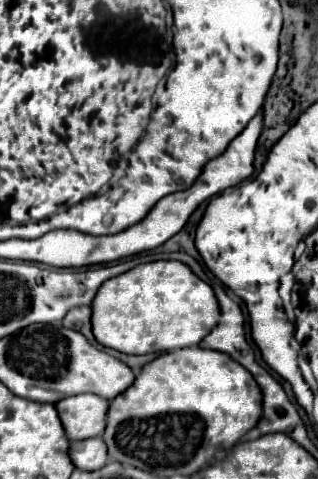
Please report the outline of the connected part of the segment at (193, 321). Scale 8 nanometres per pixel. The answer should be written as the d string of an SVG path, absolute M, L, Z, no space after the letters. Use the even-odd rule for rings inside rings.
M153 261L107 279L93 299L91 325L95 339L109 349L145 355L197 345L219 321L219 305L211 287L185 263Z

